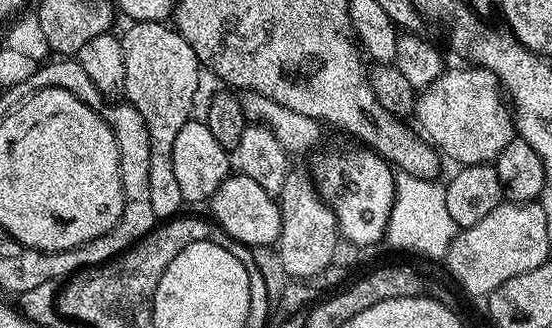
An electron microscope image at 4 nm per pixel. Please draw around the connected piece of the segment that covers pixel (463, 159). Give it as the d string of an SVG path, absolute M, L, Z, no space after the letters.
M466 67L446 69L438 80L420 91L415 100L414 115L422 126L422 133L448 161L450 158L461 166L484 166L496 160L499 152L507 148L507 144L515 136L515 119L495 74L481 67Z

